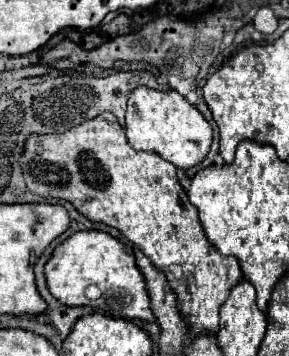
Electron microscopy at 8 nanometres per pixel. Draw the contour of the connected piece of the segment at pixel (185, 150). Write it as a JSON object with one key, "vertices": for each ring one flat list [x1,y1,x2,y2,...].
{"vertices":[[136,88,128,98,126,138,134,150,158,152,176,168,190,168,202,162,212,144,212,126,206,118,176,90]]}

